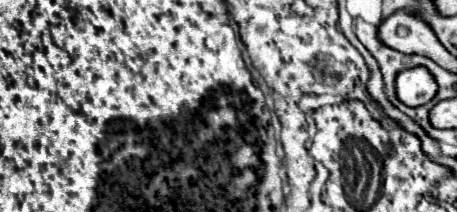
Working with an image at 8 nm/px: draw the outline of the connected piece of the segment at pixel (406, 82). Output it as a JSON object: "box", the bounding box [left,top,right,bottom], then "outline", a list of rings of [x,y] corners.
{"box":[396,68,436,108],"outline":[[[410,68],[396,78],[396,96],[402,104],[416,108],[428,104],[436,94],[436,82],[426,68]]]}

